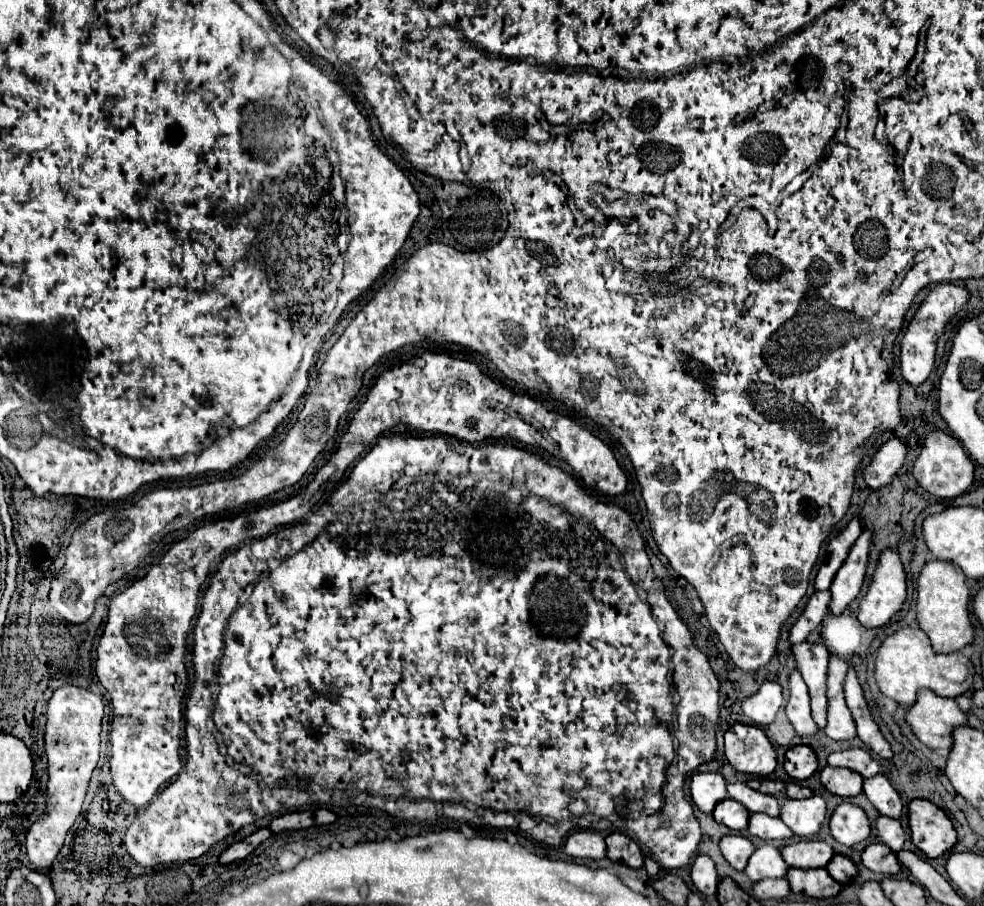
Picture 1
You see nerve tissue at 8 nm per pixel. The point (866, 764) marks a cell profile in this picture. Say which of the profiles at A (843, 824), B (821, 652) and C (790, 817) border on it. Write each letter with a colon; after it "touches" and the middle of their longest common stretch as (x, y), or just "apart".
A: apart
B: apart
C: apart

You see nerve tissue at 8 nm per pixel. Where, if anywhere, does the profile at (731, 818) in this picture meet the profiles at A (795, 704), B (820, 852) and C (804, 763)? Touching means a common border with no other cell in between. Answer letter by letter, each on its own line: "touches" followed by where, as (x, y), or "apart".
A: apart
B: apart
C: apart

